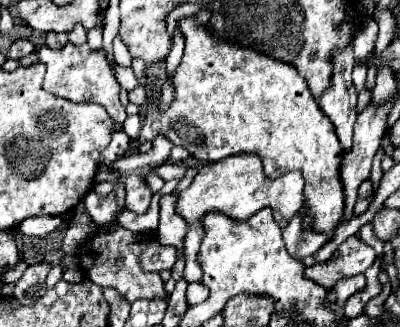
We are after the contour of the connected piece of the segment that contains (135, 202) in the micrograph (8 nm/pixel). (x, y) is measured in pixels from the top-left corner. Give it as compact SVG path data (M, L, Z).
M140 174L124 176L124 190L126 190L124 208L132 210L134 214L144 214L152 200L152 190L148 188L144 176Z

